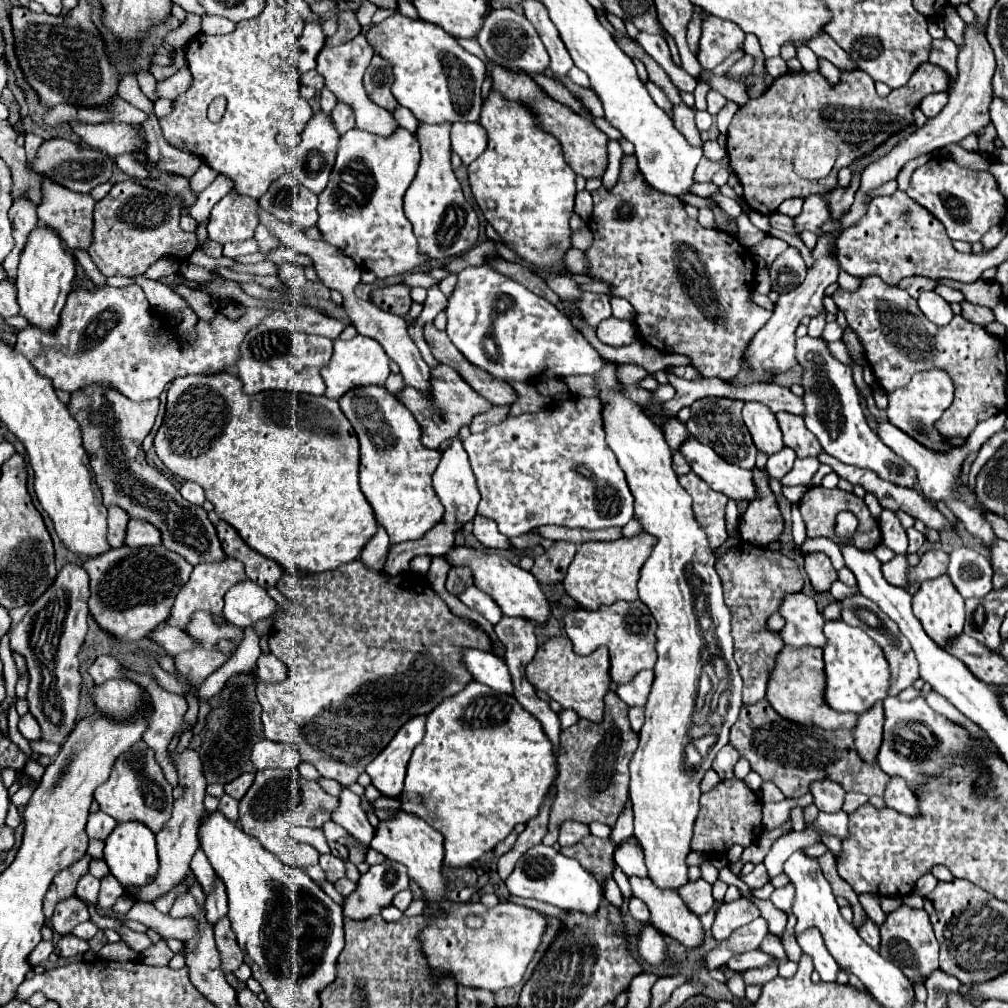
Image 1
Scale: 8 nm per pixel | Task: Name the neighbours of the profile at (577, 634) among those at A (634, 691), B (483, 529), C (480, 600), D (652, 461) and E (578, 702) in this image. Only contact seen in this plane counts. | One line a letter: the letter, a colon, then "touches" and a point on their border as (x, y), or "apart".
A: touches (635, 675)
B: apart
C: apart
D: touches (655, 630)
E: touches (591, 652)

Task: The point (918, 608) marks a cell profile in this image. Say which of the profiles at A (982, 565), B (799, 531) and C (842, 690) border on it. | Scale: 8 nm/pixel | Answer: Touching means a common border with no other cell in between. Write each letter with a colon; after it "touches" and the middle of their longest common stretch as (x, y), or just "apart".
A: touches (955, 587)
B: apart
C: apart

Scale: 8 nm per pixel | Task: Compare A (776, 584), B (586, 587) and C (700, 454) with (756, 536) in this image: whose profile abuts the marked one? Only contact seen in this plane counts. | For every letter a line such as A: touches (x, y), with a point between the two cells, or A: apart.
A: touches (753, 544)
B: apart
C: touches (755, 486)

